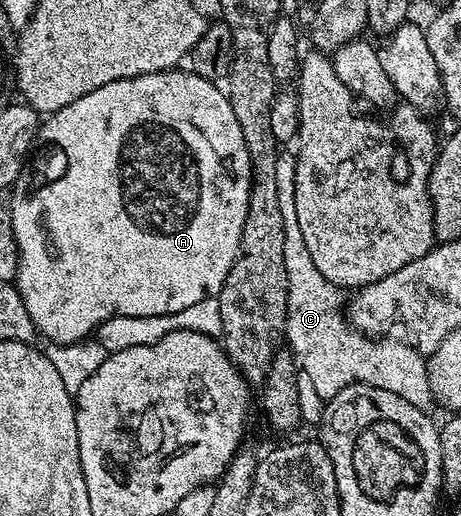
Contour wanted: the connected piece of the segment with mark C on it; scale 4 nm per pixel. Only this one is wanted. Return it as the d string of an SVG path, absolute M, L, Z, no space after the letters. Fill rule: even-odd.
M282 152L277 158L275 179L279 183L279 211L283 213L285 228L283 255L289 284L283 337L289 340L287 348L293 354L293 360L297 362L300 372L311 378L315 395L319 395L323 403L331 400L343 387L359 384L391 391L391 395L399 395L407 399L407 403L428 410L434 400L426 358L404 340L381 341L385 339L358 333L343 316L342 290L323 279L315 263L311 263L311 255L307 255L307 247L295 219L294 171L294 154Z

